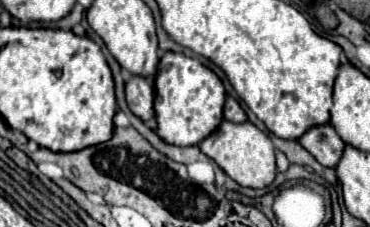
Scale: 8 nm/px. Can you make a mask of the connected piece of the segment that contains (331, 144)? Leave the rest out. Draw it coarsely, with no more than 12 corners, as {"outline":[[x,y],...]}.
{"outline":[[331,125],[313,127],[299,143],[335,169],[345,143]]}

